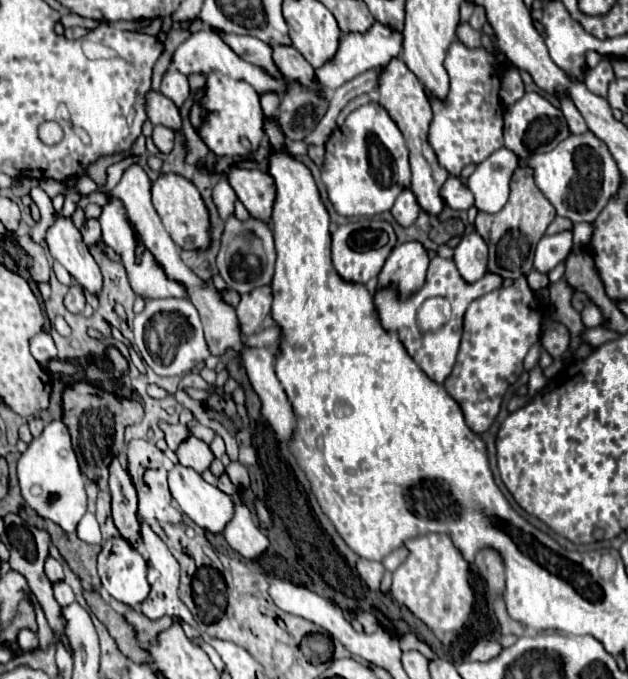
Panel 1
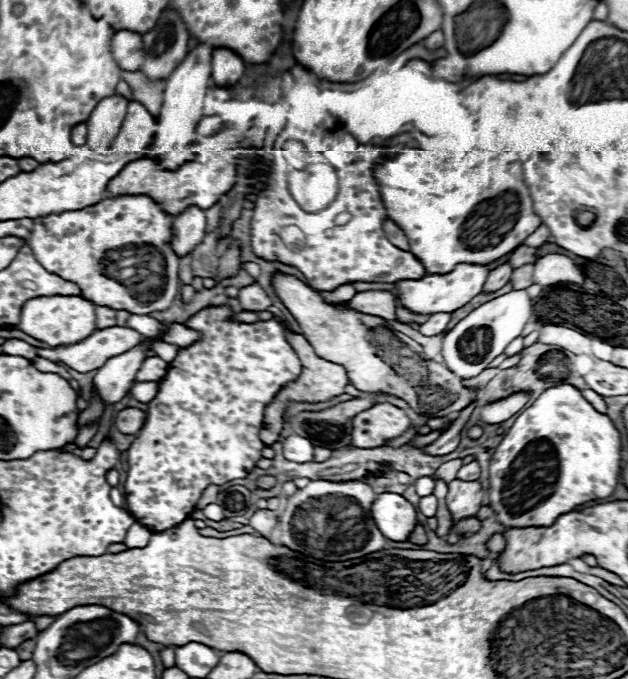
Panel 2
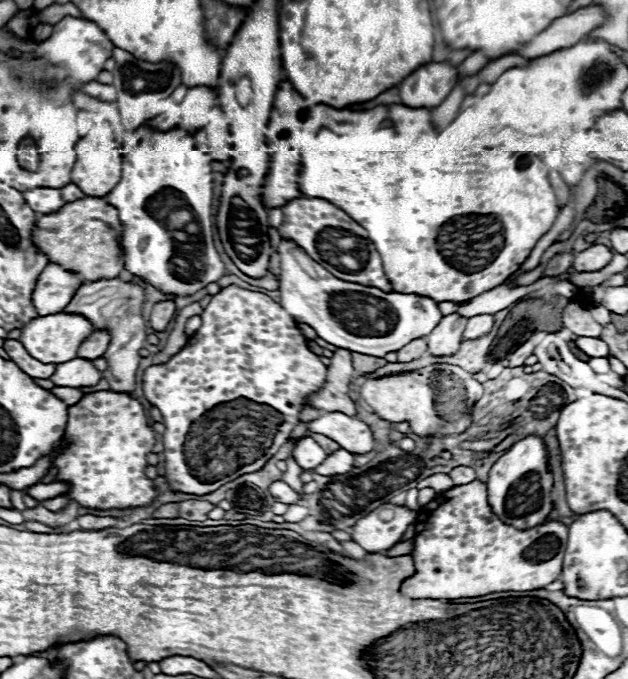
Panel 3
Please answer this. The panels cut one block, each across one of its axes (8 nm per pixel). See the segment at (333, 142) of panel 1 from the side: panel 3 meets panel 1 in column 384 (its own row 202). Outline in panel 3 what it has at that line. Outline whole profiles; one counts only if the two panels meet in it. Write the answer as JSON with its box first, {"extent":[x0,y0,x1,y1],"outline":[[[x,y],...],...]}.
{"extent":[104,124,226,296],"outline":[[[148,124],[124,134],[122,156],[122,178],[104,198],[118,208],[120,220],[124,224],[122,250],[126,258],[126,270],[134,276],[140,276],[146,284],[160,288],[168,296],[194,294],[206,284],[218,282],[226,274],[226,268],[212,240],[212,158],[206,152],[196,150],[194,138],[190,134],[176,128],[160,132]]]}

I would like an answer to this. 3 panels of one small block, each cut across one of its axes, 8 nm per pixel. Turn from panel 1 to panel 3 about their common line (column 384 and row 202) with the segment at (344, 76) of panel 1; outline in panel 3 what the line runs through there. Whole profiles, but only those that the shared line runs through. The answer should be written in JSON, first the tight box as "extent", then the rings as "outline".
{"extent":[24,188,64,214],"outline":[[[32,188],[24,192],[26,204],[36,212],[36,214],[50,214],[56,212],[60,206],[64,206],[62,194],[58,188]]]}

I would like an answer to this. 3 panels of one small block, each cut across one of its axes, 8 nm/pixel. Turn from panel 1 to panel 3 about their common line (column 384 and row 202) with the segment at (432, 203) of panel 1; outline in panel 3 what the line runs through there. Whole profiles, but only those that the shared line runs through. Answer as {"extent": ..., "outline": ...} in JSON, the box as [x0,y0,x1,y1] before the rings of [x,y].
{"extent":[34,196,124,282],"outline":[[[84,196],[82,200],[66,202],[58,212],[44,214],[34,232],[34,244],[48,254],[50,262],[58,262],[78,272],[82,280],[94,282],[100,278],[116,278],[124,272],[122,232],[118,210],[110,202],[96,196]]]}

